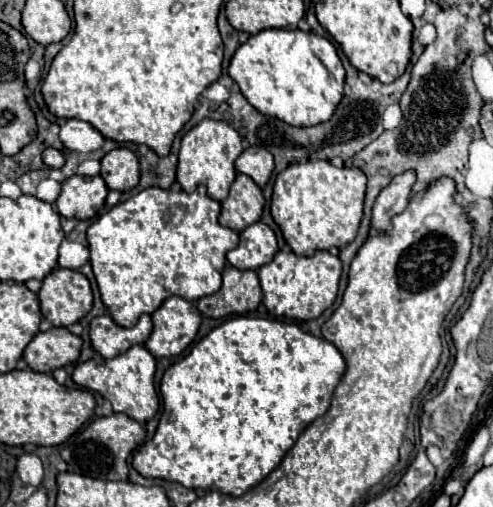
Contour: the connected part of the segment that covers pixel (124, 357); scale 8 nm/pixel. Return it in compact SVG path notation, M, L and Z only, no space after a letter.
M132 346L130 350L126 350L124 354L118 354L112 360L106 360L100 354L96 354L88 362L78 364L72 378L76 384L80 384L88 390L100 392L106 400L110 400L114 412L124 412L130 418L144 424L160 408L160 400L158 400L156 386L154 386L154 374L156 374L154 356L146 350L146 346Z

